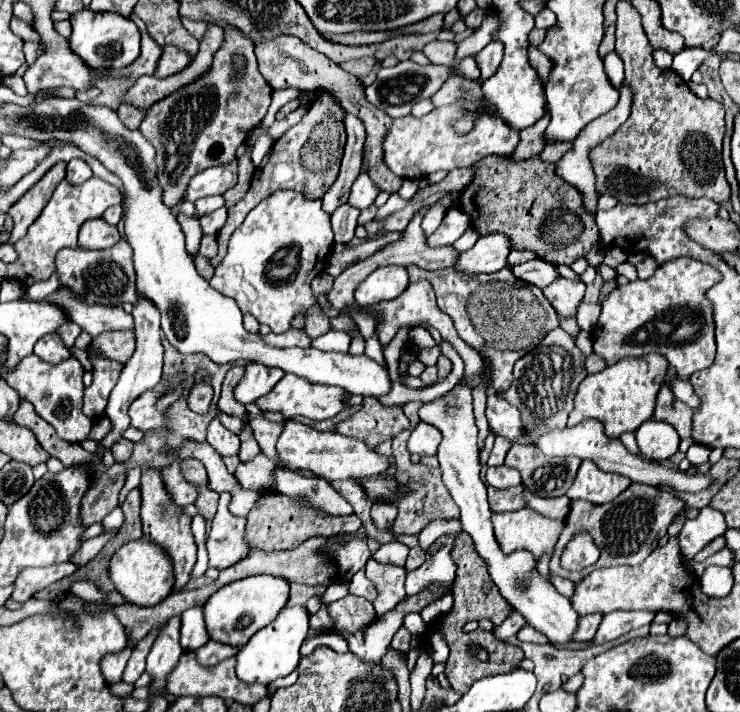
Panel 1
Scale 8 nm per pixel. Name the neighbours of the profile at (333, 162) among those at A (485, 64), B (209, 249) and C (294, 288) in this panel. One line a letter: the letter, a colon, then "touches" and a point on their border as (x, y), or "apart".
A: apart
B: touches (217, 247)
C: touches (254, 207)

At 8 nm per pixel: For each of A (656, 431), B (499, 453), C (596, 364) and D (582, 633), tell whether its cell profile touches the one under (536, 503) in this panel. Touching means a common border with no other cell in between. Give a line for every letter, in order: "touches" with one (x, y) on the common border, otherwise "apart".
A: apart
B: apart
C: apart
D: apart

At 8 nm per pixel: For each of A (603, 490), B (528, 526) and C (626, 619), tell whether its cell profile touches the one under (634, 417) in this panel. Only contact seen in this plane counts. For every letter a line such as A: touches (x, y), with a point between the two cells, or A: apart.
A: apart
B: apart
C: apart

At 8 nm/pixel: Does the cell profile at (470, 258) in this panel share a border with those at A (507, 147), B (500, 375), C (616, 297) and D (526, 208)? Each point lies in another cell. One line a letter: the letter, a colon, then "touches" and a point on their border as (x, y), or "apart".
A: apart
B: touches (478, 273)
C: apart
D: touches (502, 233)

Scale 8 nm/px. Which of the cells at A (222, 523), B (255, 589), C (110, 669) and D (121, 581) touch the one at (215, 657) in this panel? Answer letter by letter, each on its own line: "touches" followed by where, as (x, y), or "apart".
A: apart
B: touches (225, 643)
C: apart
D: apart

